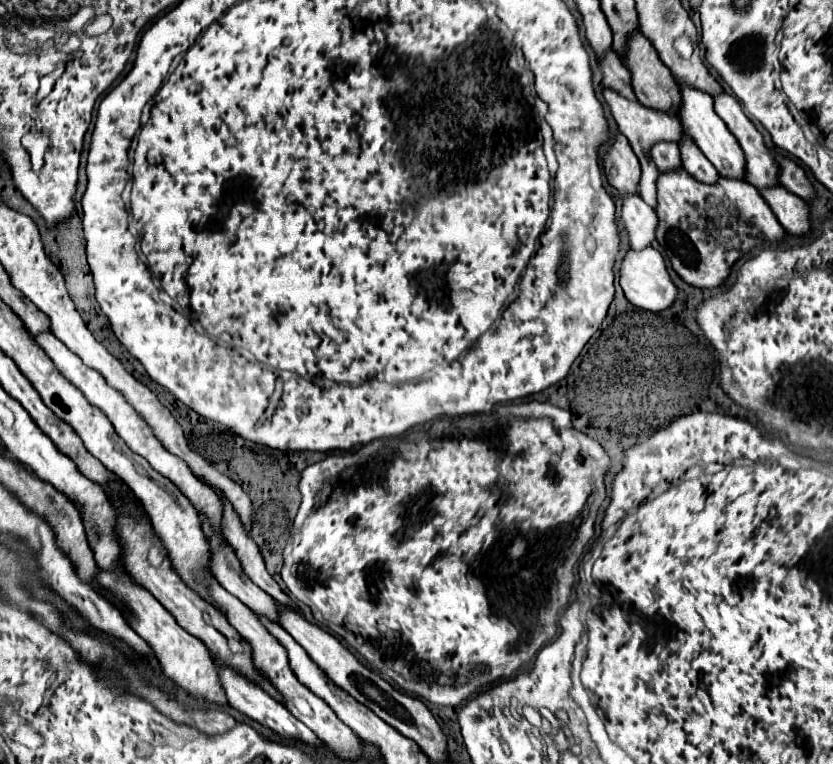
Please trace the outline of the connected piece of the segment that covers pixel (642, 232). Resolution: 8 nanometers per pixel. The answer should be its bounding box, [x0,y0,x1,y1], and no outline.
[621,192,657,248]

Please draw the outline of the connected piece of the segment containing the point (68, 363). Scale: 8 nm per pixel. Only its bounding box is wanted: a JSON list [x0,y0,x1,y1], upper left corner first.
[35,332,221,534]

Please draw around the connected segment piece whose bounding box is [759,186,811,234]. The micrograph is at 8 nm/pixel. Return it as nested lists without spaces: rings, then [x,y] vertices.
[[[767,186],[759,190],[767,200],[769,208],[781,222],[781,226],[791,234],[807,234],[809,232],[809,210],[803,198],[795,196],[783,186]]]

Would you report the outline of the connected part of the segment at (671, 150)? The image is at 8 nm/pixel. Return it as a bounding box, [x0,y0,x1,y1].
[651,142,681,172]

